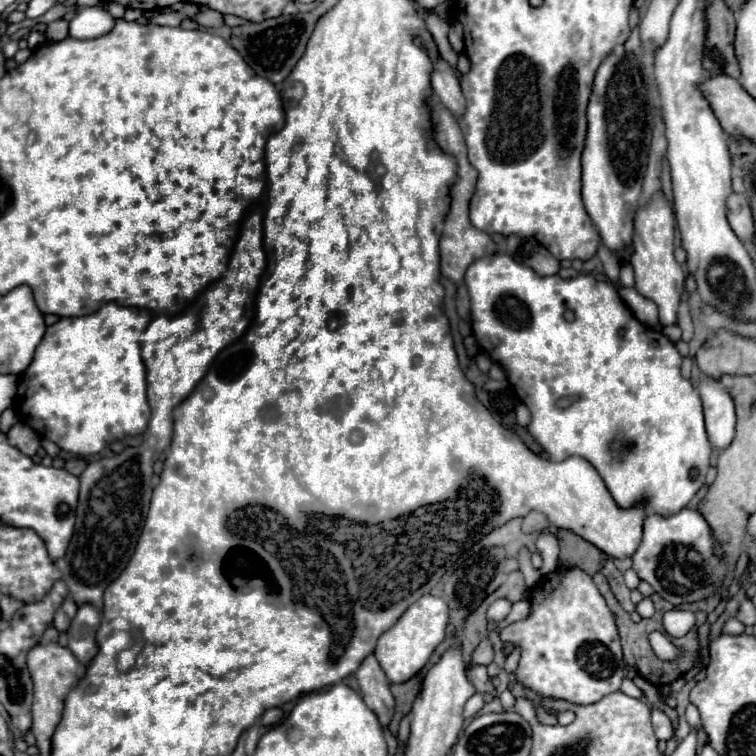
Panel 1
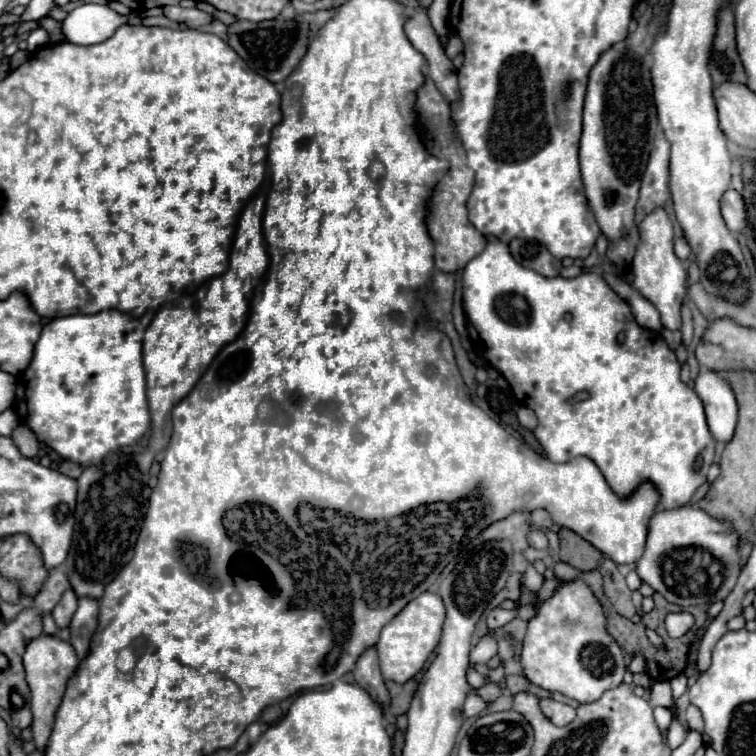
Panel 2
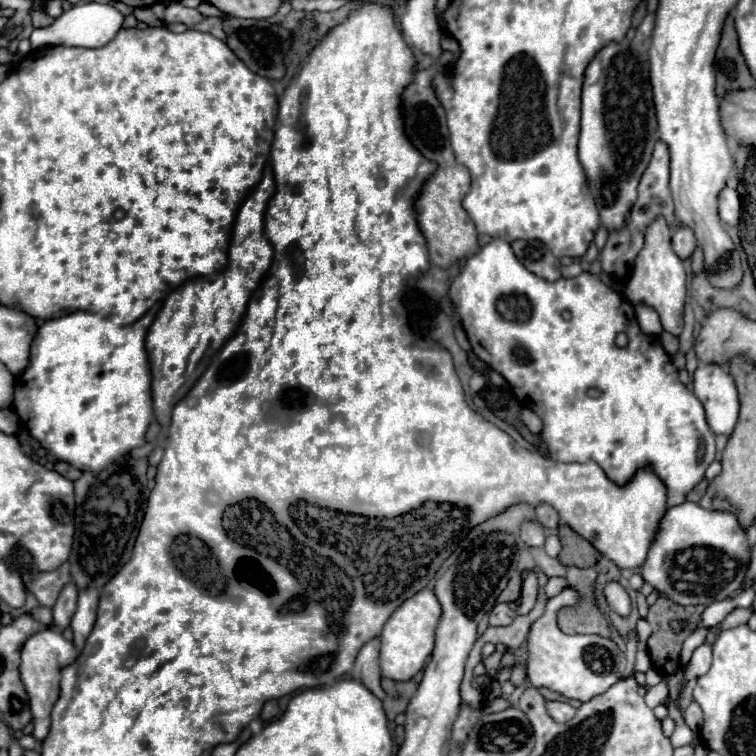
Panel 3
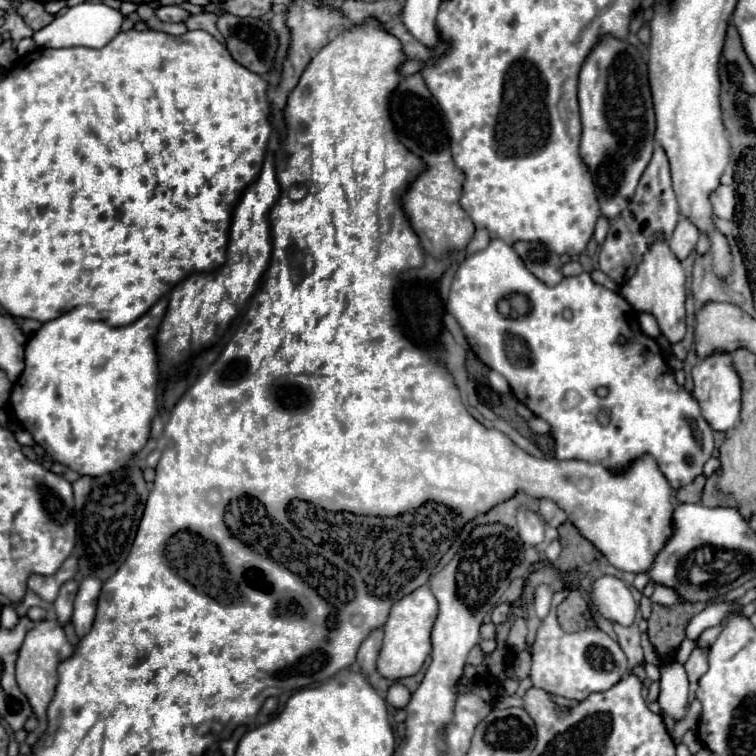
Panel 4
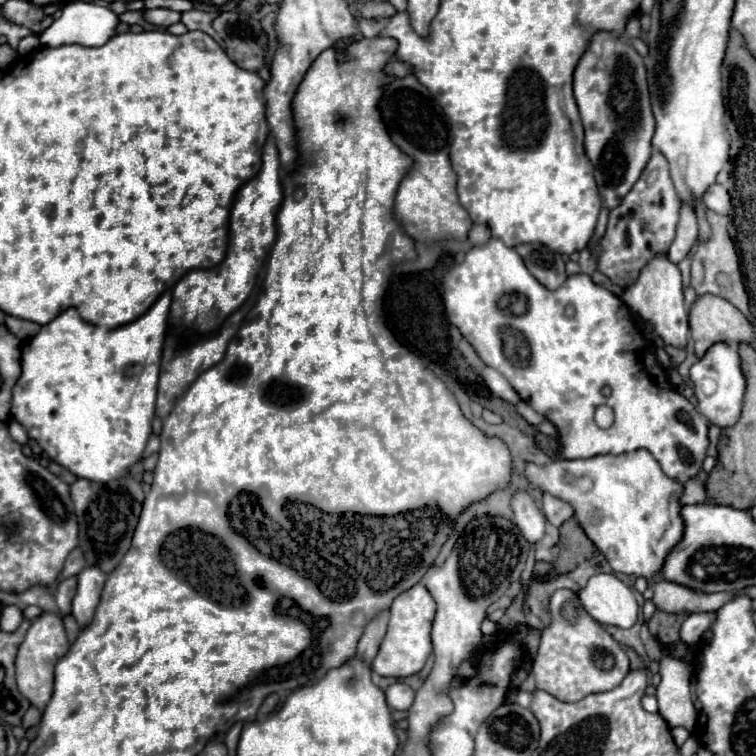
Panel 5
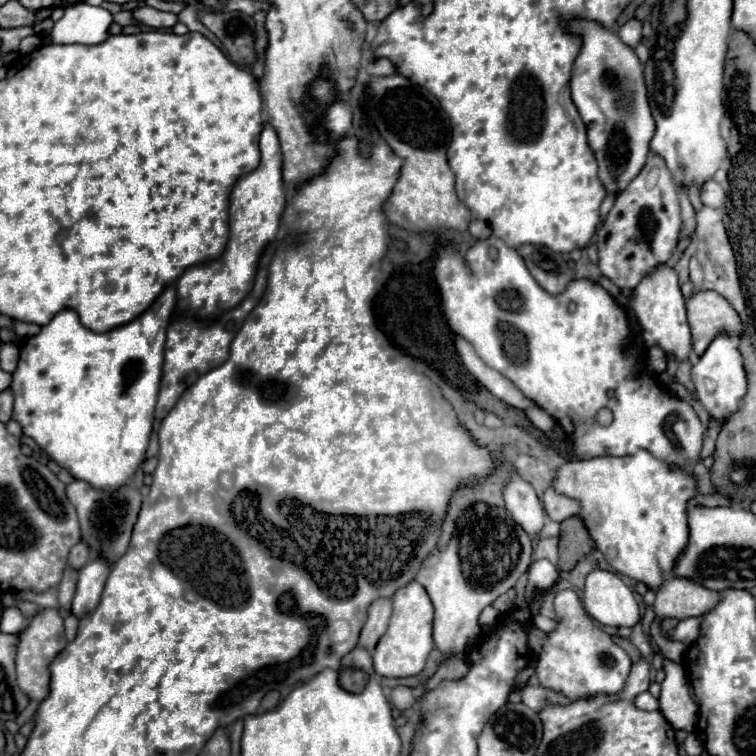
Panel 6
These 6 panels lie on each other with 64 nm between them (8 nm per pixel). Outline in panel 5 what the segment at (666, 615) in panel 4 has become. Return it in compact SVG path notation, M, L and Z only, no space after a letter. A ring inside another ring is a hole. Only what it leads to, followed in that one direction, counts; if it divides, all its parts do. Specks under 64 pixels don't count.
M656 610L656 614L648 622L648 628L650 628L652 634L658 636L660 642L674 644L680 638L678 636L678 630L680 630L680 624L684 622L686 616L688 614L666 614L666 612Z

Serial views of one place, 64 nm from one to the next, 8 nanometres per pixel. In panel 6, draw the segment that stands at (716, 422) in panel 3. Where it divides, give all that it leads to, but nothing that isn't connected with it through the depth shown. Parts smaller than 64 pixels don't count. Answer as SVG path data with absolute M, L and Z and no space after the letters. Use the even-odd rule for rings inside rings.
M720 332L700 360L692 366L692 382L696 386L696 396L700 404L710 412L712 418L726 420L736 408L740 398L746 394L746 374L742 366L742 354L738 350L738 342L730 340L726 332Z

